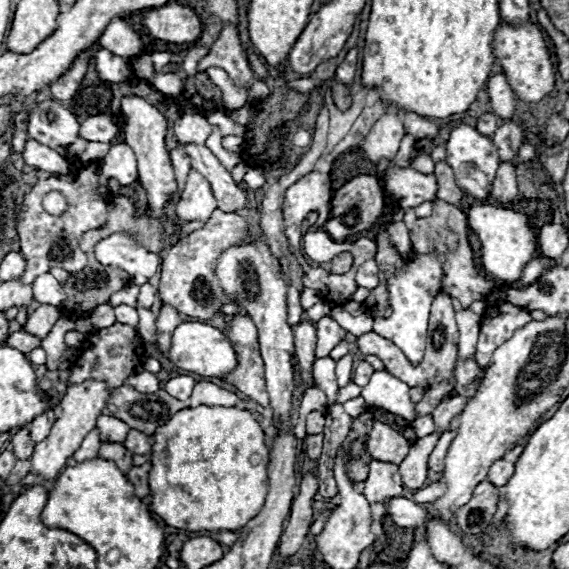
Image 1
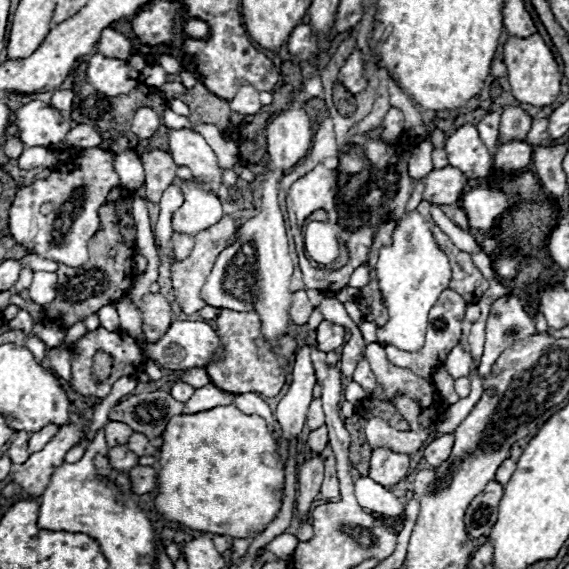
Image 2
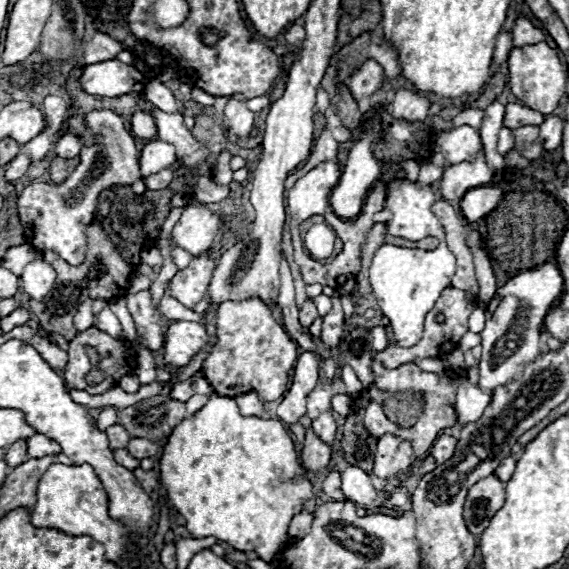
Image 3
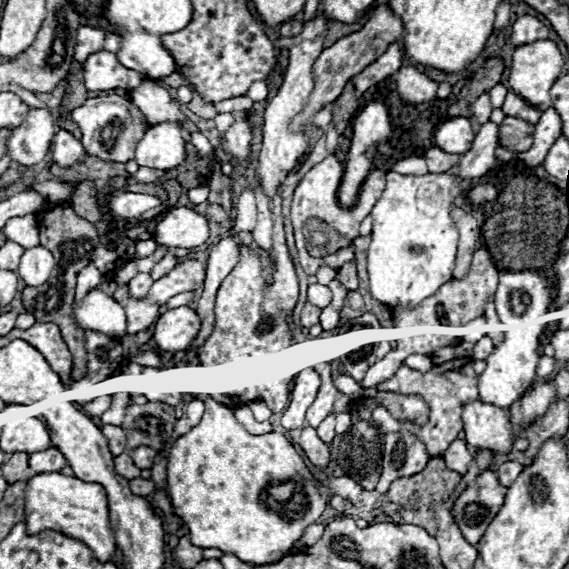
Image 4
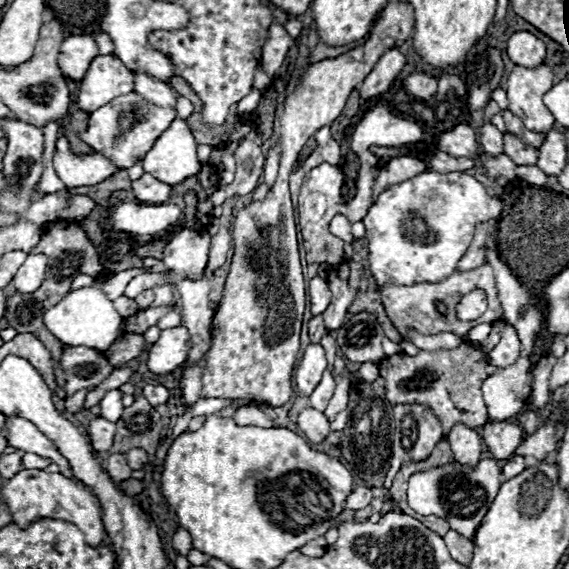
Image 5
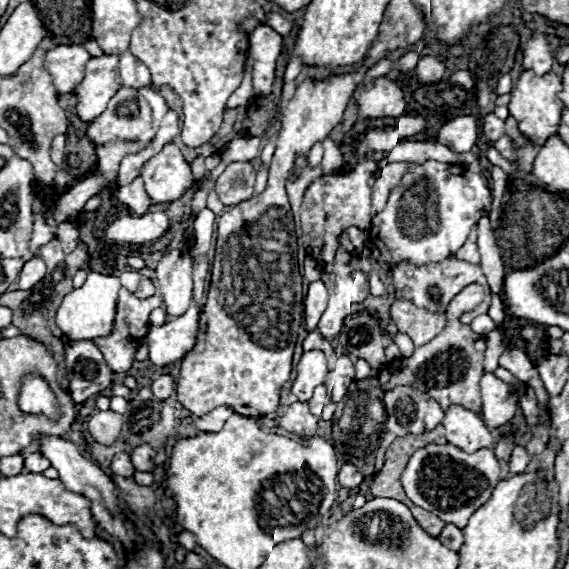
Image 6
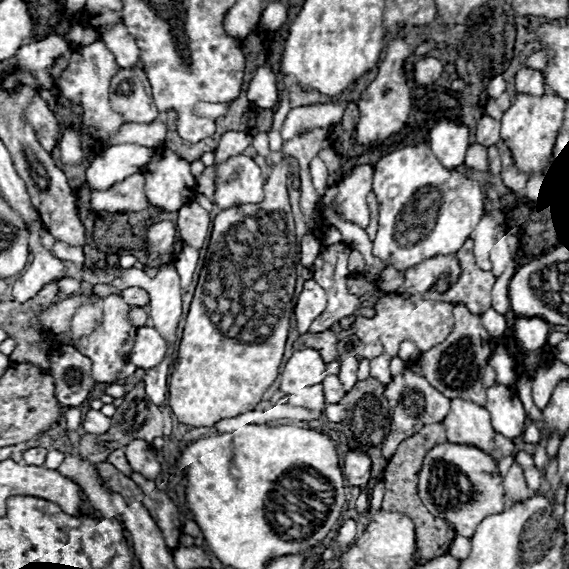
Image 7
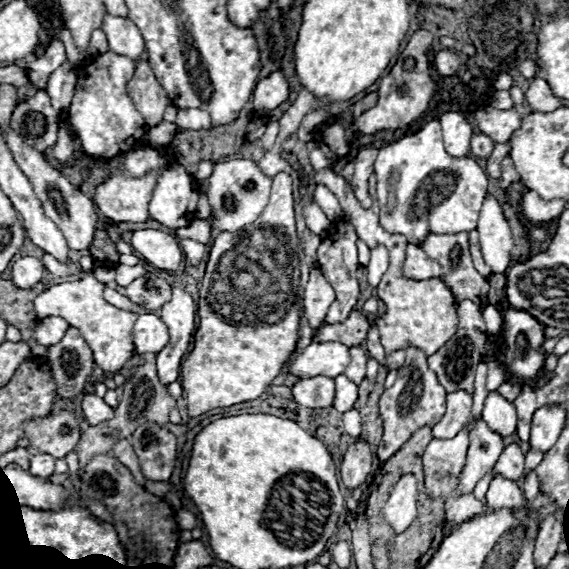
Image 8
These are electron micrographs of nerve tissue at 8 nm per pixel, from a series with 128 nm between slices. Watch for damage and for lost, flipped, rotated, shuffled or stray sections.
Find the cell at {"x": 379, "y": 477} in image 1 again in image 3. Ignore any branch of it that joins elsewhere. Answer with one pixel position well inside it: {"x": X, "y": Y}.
{"x": 394, "y": 455}

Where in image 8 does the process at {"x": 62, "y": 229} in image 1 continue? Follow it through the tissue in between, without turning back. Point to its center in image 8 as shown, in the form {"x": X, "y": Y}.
{"x": 148, "y": 94}

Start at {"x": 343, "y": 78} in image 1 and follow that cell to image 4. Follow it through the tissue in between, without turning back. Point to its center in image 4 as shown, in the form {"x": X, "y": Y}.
{"x": 391, "y": 61}

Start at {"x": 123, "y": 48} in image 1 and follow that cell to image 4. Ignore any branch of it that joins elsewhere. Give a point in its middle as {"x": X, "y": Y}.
{"x": 89, "y": 40}

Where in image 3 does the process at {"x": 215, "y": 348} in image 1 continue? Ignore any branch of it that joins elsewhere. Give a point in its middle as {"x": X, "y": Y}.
{"x": 186, "y": 339}

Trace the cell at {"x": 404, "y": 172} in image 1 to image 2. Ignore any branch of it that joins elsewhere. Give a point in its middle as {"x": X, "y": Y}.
{"x": 443, "y": 187}

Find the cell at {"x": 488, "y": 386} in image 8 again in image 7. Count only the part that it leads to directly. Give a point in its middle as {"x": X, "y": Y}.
{"x": 505, "y": 371}

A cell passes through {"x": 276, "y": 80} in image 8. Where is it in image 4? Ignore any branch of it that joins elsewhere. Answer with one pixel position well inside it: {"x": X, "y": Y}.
{"x": 281, "y": 149}

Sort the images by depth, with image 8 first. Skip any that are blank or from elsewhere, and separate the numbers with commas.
8, 7, 6, 5, 4, 3, 2, 1

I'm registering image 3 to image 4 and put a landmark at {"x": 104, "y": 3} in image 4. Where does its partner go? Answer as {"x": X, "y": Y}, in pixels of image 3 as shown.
{"x": 105, "y": 11}

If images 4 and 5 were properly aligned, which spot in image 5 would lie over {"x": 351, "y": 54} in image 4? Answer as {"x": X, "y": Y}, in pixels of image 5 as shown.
{"x": 354, "y": 60}

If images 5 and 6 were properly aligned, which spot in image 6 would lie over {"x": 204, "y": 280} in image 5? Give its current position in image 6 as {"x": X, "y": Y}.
{"x": 195, "y": 283}

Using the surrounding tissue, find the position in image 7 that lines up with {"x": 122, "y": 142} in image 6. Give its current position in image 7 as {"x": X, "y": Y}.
{"x": 118, "y": 138}

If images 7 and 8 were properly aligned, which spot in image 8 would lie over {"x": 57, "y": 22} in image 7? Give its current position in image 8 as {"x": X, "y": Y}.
{"x": 67, "y": 31}

